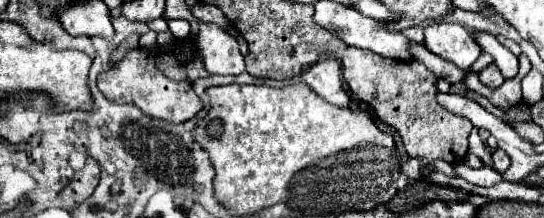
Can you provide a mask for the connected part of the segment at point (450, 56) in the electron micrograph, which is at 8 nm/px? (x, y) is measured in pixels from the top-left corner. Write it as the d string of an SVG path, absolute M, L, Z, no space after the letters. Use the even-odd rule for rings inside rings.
M435 23L425 27L425 47L461 69L469 69L481 55L481 47L471 31L457 23Z

